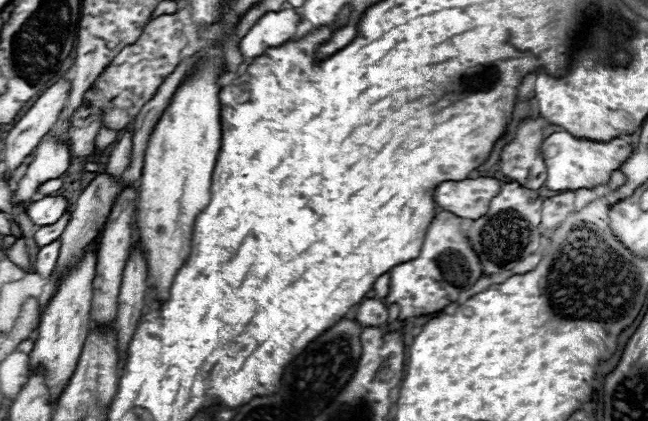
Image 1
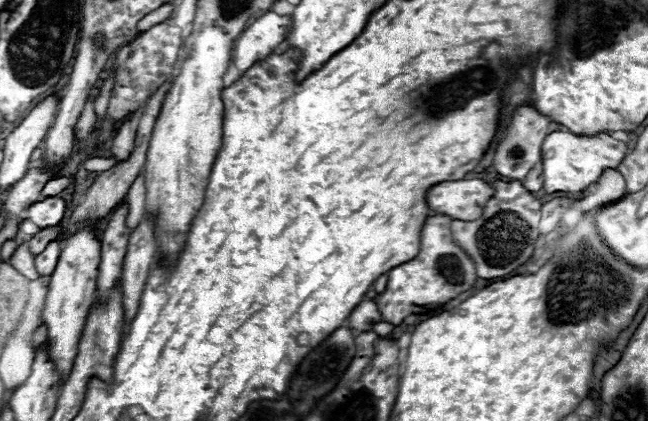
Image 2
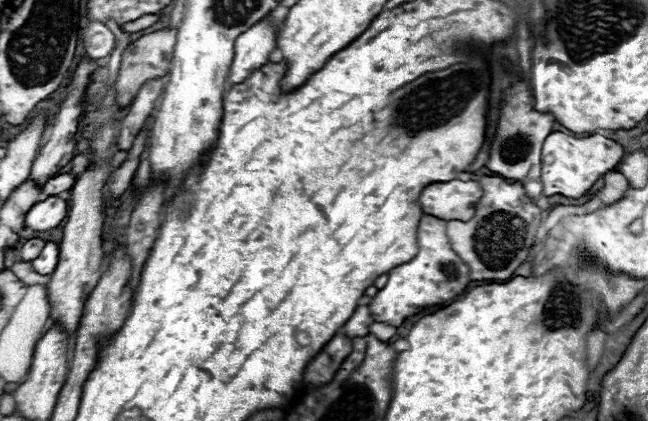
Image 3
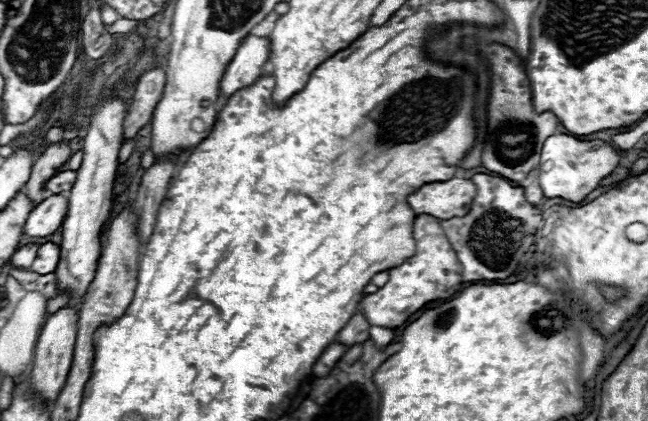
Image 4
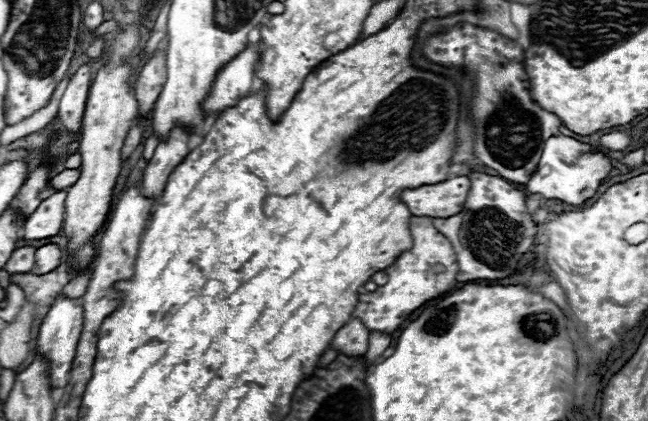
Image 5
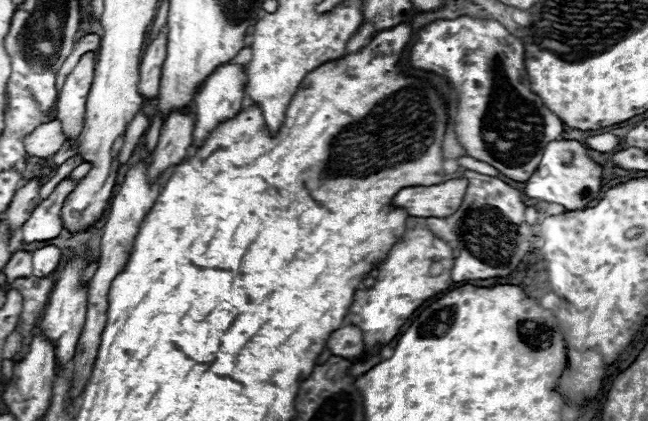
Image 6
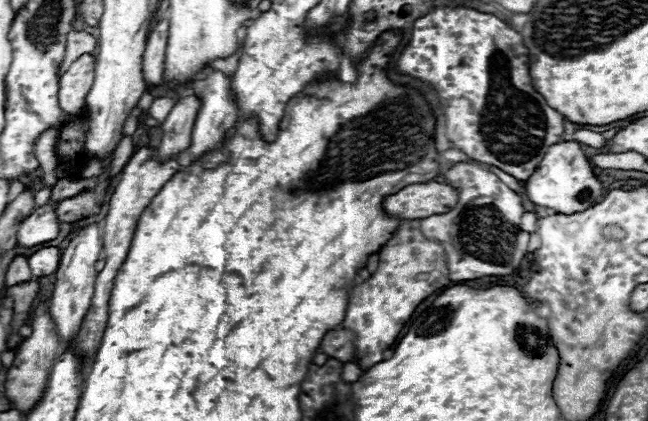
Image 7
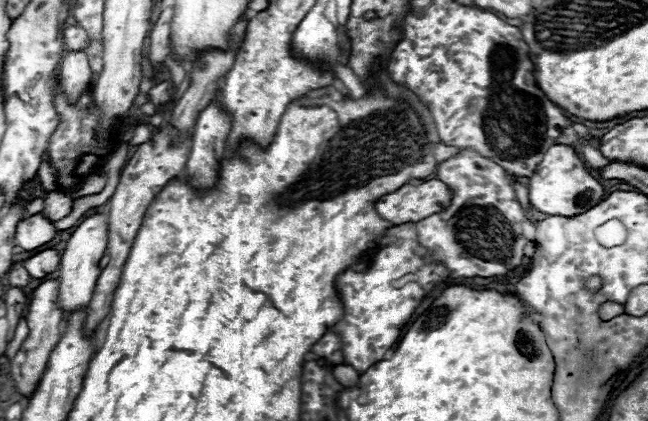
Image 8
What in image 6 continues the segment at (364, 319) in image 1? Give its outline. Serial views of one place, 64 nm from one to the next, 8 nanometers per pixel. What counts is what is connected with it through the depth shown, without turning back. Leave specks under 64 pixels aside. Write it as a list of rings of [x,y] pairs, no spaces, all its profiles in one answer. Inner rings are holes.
[[[348,324],[334,330],[326,342],[326,350],[346,360],[358,360],[358,356],[362,356],[362,348],[362,332],[356,326]]]

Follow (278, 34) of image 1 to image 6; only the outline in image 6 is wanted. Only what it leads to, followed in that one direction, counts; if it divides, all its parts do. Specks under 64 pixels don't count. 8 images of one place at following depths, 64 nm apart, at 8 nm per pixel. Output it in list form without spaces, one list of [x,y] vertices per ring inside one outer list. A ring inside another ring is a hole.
[[[230,64],[230,66],[218,66],[204,82],[202,86],[196,90],[194,94],[194,104],[196,104],[196,124],[194,124],[194,146],[200,148],[204,146],[204,142],[208,140],[210,132],[220,124],[220,122],[226,122],[230,118],[234,118],[240,108],[244,106],[246,102],[246,96],[244,96],[244,90],[242,90],[242,84],[246,82],[246,76],[242,72],[242,66],[236,66],[236,64]]]

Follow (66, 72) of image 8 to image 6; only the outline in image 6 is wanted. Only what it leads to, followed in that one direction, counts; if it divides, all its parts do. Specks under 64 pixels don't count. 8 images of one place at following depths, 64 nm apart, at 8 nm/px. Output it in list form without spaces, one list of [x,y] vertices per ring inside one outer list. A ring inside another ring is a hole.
[[[86,52],[78,60],[74,70],[68,74],[59,93],[58,120],[62,122],[62,130],[66,138],[76,138],[82,132],[86,96],[94,80],[94,62],[96,62],[96,54]]]

